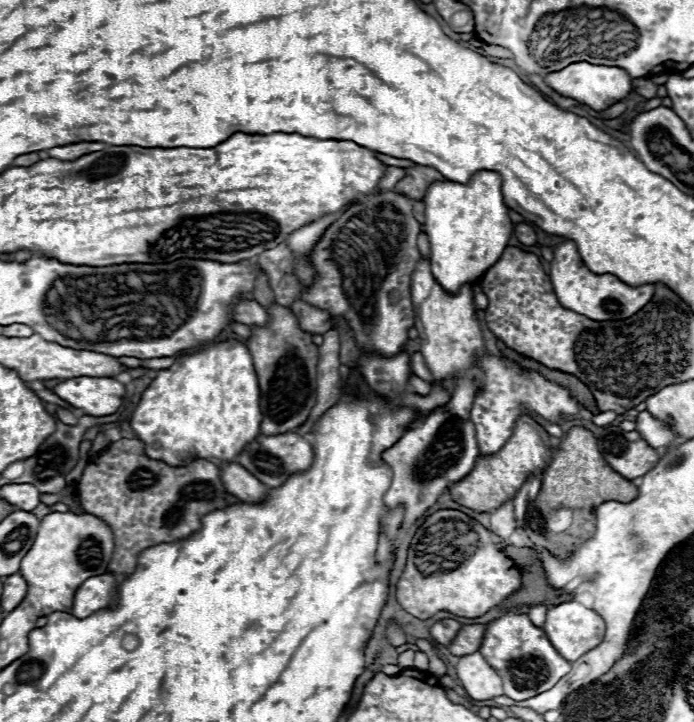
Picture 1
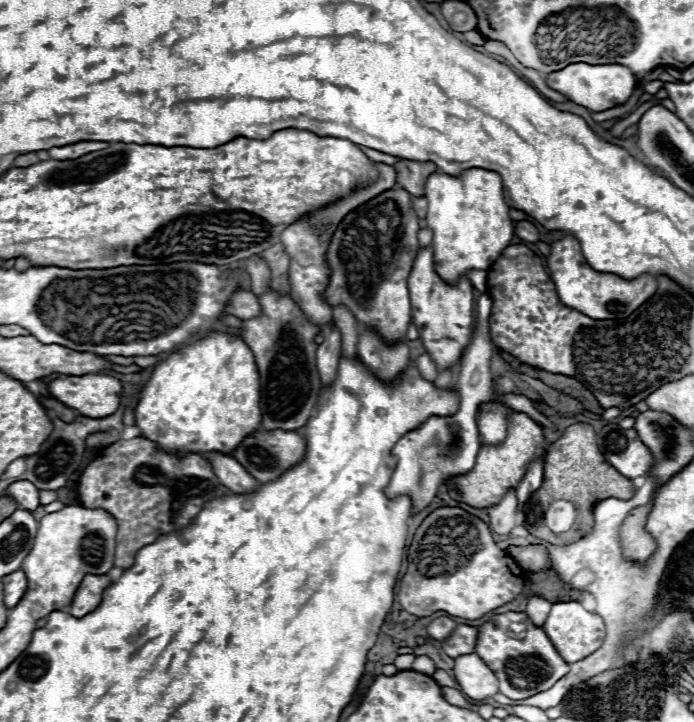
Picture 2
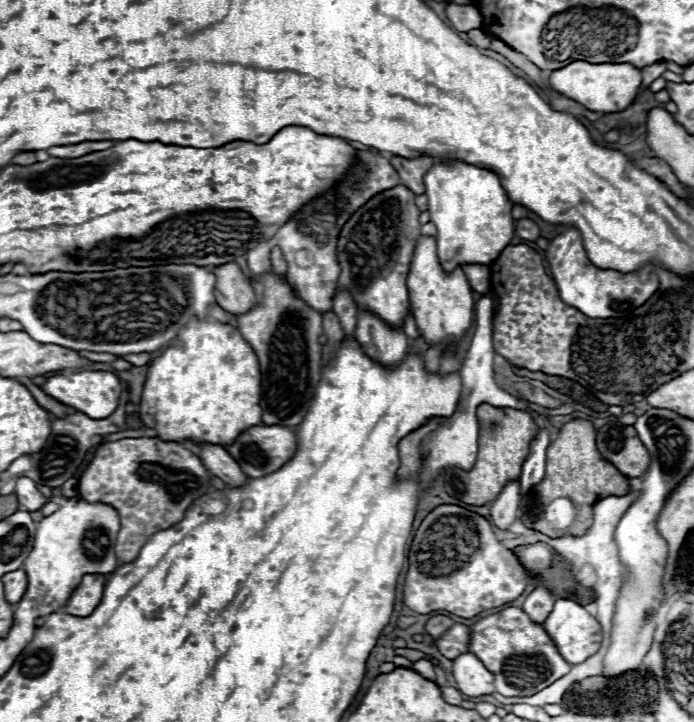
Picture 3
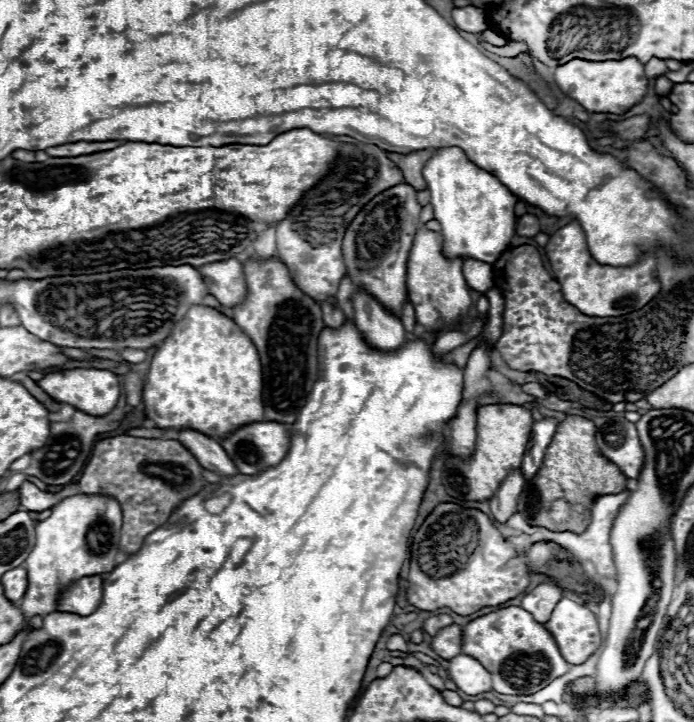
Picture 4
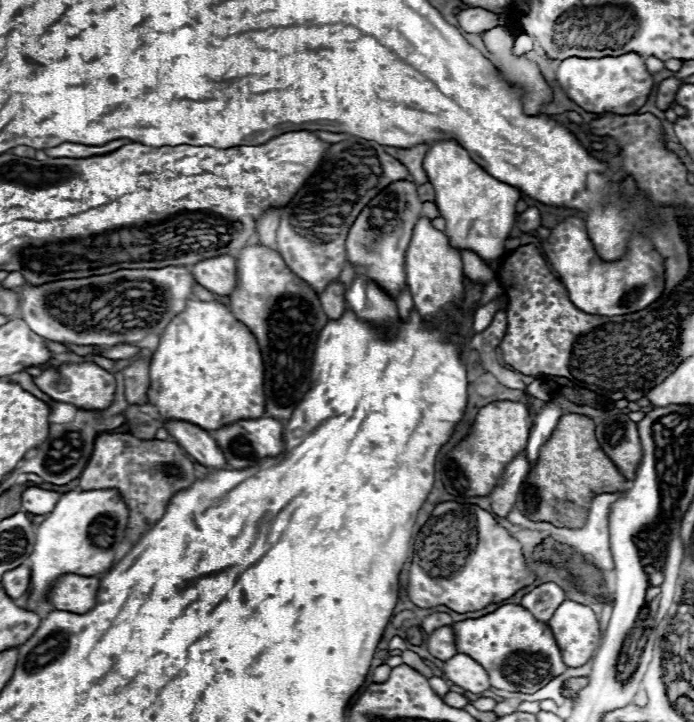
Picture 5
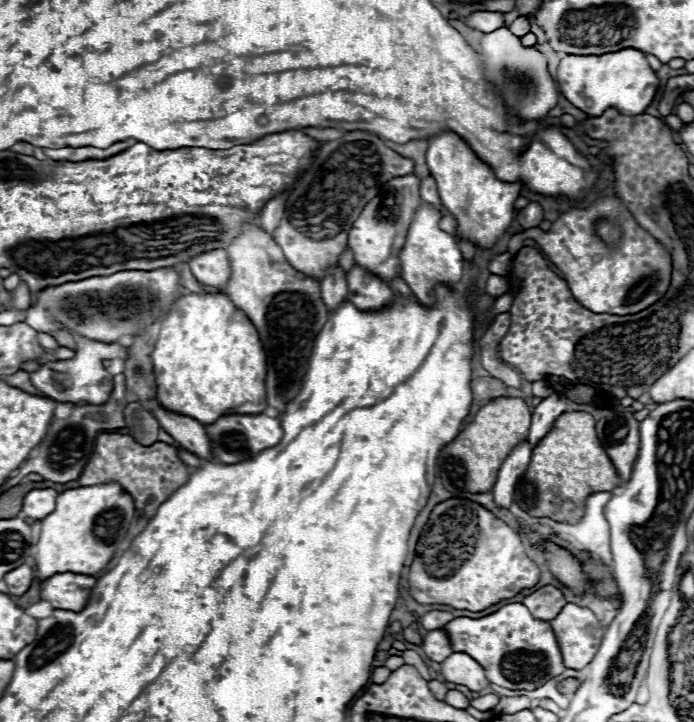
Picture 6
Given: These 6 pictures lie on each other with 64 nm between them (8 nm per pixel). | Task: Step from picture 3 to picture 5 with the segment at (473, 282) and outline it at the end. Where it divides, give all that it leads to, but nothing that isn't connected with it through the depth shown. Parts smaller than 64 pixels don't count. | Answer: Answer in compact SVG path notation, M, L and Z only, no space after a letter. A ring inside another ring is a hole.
M464 250L464 252L462 252L462 262L464 262L464 274L466 274L472 282L480 282L482 286L486 286L486 284L494 278L494 272L490 270L490 266L484 264L474 252Z

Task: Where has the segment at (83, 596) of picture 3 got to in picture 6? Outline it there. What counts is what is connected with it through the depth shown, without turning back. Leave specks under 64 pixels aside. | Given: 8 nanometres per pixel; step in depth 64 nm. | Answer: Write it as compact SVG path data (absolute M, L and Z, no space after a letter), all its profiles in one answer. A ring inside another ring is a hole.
M54 574L42 584L40 598L48 600L58 610L80 612L88 604L92 586L96 586L96 578L84 574Z

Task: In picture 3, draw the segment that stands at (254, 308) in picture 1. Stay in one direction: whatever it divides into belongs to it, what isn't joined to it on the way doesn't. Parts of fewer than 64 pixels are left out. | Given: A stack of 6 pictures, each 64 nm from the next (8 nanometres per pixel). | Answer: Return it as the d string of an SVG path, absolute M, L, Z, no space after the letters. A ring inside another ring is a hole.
M230 262L224 266L216 266L214 274L218 278L216 282L216 300L222 310L232 314L246 314L256 306L256 296L250 286L250 282L244 278L242 270Z

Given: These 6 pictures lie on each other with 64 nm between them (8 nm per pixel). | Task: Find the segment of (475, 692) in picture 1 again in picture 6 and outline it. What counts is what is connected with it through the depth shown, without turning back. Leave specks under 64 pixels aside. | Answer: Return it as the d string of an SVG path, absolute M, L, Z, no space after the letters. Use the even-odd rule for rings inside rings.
M464 652L450 654L444 662L440 662L440 666L442 666L440 674L444 676L446 682L462 684L472 692L480 692L490 686L488 678L484 674L484 668Z

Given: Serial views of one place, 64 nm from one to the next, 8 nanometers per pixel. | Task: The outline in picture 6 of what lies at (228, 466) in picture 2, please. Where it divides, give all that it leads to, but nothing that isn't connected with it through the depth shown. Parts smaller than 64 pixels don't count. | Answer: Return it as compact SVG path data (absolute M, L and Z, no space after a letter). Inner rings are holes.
M156 408L154 410L156 420L160 422L160 426L186 450L190 450L192 454L200 456L202 460L210 460L212 458L212 448L210 448L210 438L204 430L204 426L200 422L196 422L194 418L188 416L180 416L174 412L168 412L164 408Z

